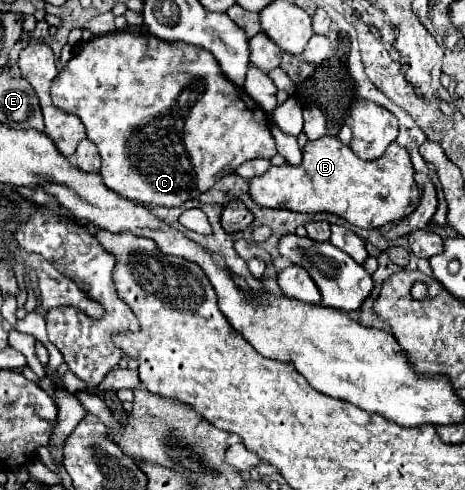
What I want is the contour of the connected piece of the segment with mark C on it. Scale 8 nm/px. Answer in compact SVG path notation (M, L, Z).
M128 31L92 37L52 81L52 101L82 119L88 139L100 151L104 183L118 195L150 207L180 207L244 161L276 155L266 111L244 89L226 81L212 53L198 45L166 43Z

